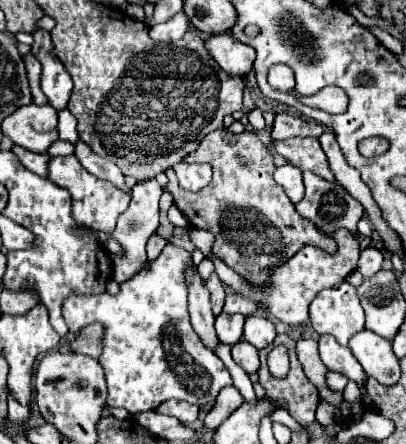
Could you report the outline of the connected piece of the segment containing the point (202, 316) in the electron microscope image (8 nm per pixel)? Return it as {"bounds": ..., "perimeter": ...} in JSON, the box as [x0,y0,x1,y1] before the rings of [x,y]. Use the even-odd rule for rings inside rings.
{"bounds":[189,274,219,350],"perimeter":[[[193,274],[193,278],[189,278],[189,312],[191,312],[191,324],[197,332],[197,336],[201,338],[201,342],[209,348],[215,350],[215,346],[219,344],[219,338],[215,334],[213,322],[215,316],[211,312],[211,302],[209,302],[209,290],[205,288],[203,280],[199,274]]]}

